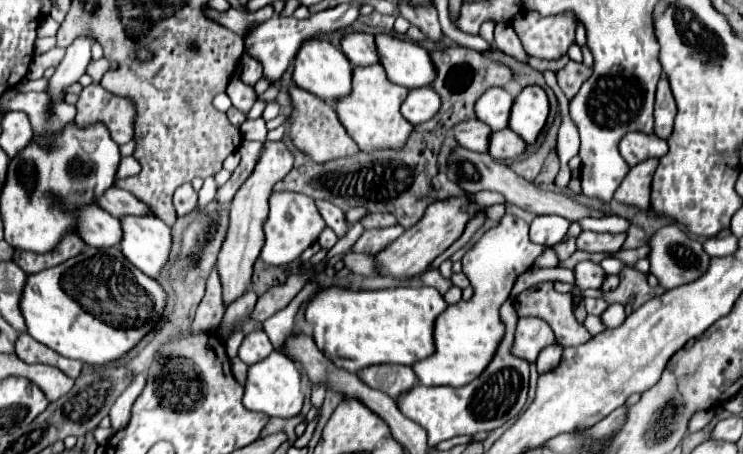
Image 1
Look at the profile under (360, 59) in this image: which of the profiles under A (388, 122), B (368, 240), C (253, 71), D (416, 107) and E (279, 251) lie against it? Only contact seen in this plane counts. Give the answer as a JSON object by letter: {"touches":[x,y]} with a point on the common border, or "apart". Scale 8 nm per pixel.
{"A":{"touches":[366,66]},"B":"apart","C":"apart","D":"apart","E":"apart"}

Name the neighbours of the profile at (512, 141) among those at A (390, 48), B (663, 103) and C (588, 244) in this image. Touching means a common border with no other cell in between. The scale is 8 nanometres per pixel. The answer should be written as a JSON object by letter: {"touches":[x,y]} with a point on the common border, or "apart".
{"A":"apart","B":"apart","C":"apart"}

